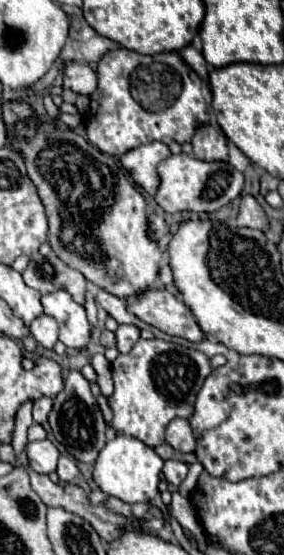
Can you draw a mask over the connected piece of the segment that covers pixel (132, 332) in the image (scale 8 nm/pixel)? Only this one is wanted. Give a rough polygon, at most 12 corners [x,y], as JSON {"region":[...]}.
{"region":[[118,325],[116,341],[120,353],[128,353],[138,339],[136,325]]}

